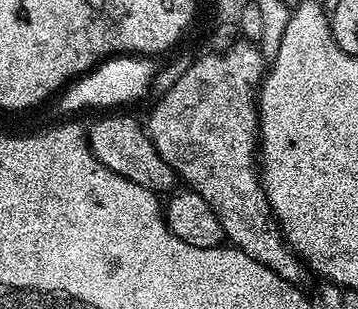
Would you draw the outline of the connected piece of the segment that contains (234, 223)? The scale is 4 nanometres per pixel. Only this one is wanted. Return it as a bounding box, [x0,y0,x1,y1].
[145,43,305,283]

